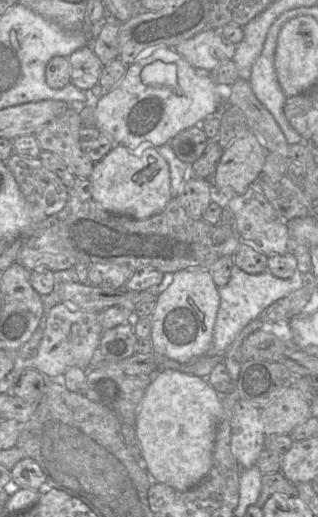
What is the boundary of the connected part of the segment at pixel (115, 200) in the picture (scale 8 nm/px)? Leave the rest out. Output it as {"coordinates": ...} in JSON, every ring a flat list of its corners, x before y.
{"coordinates":[[116,144,102,160,95,163,89,178,92,199,108,212,146,219,161,213,172,198,169,166,155,147,146,149,140,157,128,150,124,145]]}

